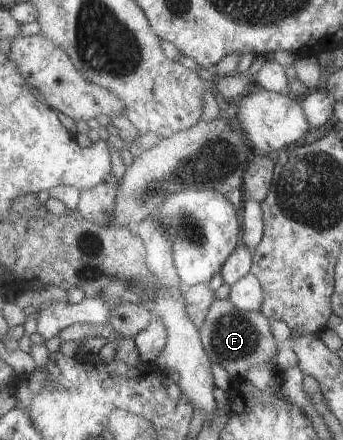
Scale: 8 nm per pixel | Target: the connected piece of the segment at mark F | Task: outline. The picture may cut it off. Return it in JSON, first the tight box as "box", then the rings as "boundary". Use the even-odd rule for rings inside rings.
{"box":[198,298,279,376],"boundary":[[[227,298],[213,300],[203,325],[198,329],[202,348],[211,363],[220,365],[231,375],[244,376],[250,367],[275,362],[279,344],[270,333],[269,320],[260,312],[237,309]]]}

